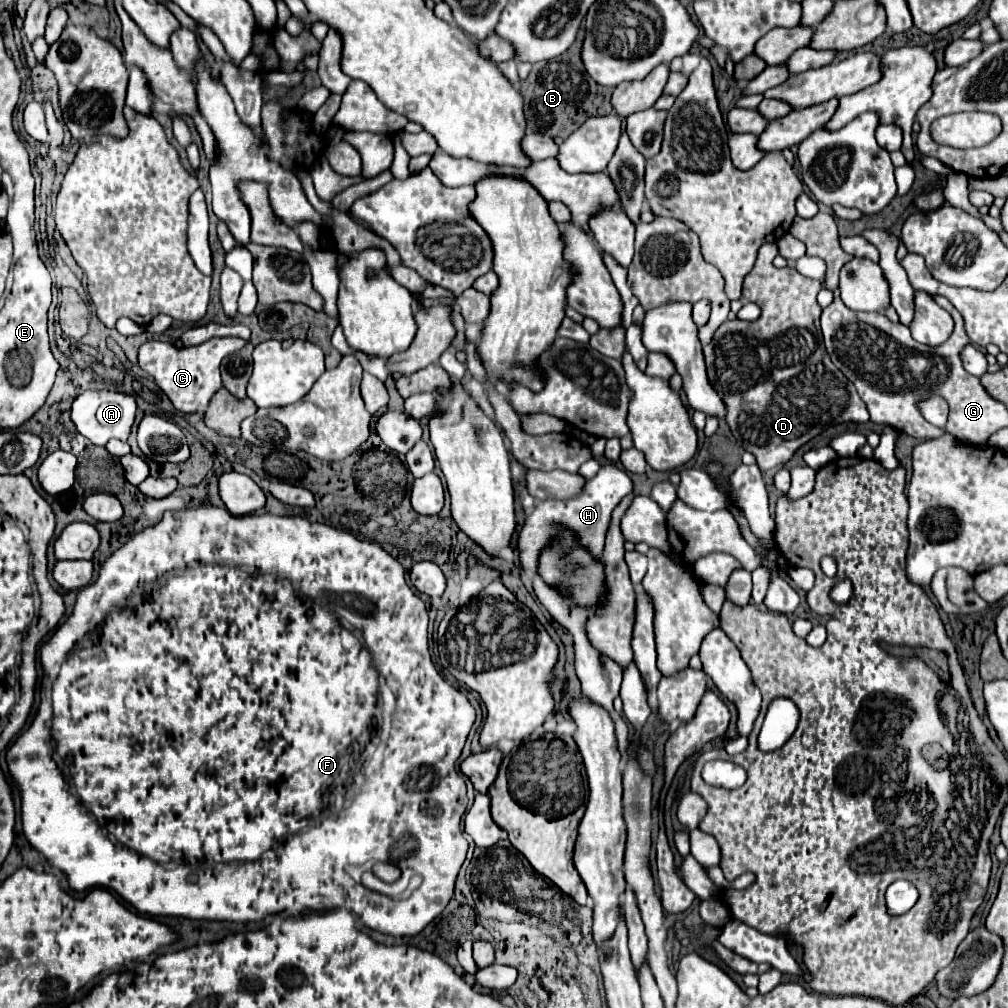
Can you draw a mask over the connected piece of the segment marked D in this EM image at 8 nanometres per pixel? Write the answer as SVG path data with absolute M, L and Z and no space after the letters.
M816 214L814 218L804 219L795 216L789 232L806 245L806 255L817 256L826 262L826 276L822 280L812 280L800 276L792 268L776 268L773 265L774 258L778 255L778 247L775 242L764 243L758 250L758 260L754 268L744 278L744 298L756 302L762 310L760 318L754 322L746 320L726 320L720 324L720 328L714 332L712 340L704 346L704 360L708 370L708 380L712 388L722 396L722 402L726 404L726 424L730 426L730 432L738 432L740 442L744 442L744 450L752 452L756 456L756 462L762 472L768 472L772 466L782 466L786 458L792 458L792 454L818 436L828 426L840 424L840 422L868 422L868 410L860 396L856 394L856 388L848 378L830 362L830 356L826 354L822 346L822 332L818 326L820 318L820 306L816 302L816 294L822 288L836 290L838 288L838 270L850 260L848 254L838 246L838 232L834 218L830 214Z

